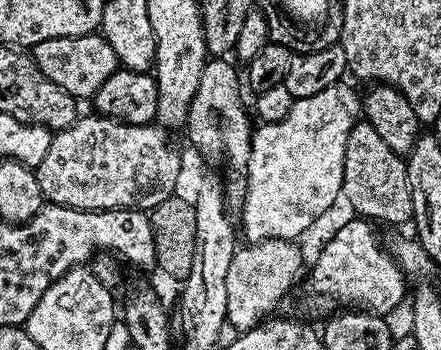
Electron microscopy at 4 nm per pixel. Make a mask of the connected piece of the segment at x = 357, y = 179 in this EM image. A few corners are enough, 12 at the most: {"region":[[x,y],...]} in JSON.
{"region":[[366,119],[345,143],[342,200],[372,223],[412,220],[407,163]]}

